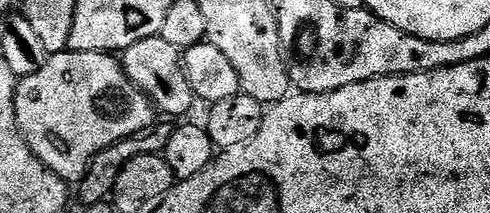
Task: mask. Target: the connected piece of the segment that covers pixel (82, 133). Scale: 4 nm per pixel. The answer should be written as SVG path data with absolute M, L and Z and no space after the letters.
M53 53L34 75L16 82L16 122L28 146L54 171L69 183L79 183L86 175L94 155L114 143L133 137L157 124L158 110L152 101L126 75L123 64L110 53Z

